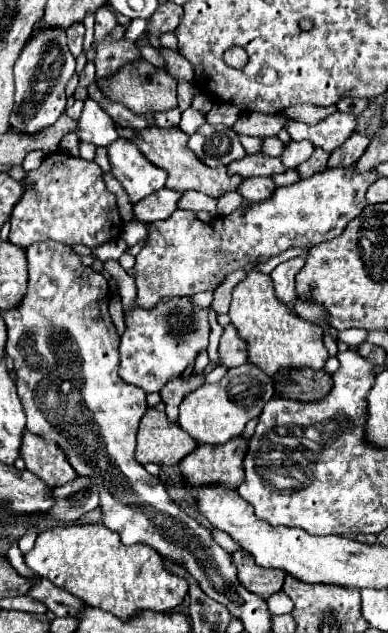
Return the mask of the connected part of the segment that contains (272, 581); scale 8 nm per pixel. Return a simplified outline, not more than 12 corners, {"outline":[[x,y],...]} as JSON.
{"outline":[[245,550],[233,552],[237,578],[267,600],[281,590],[283,570],[257,566]]}

